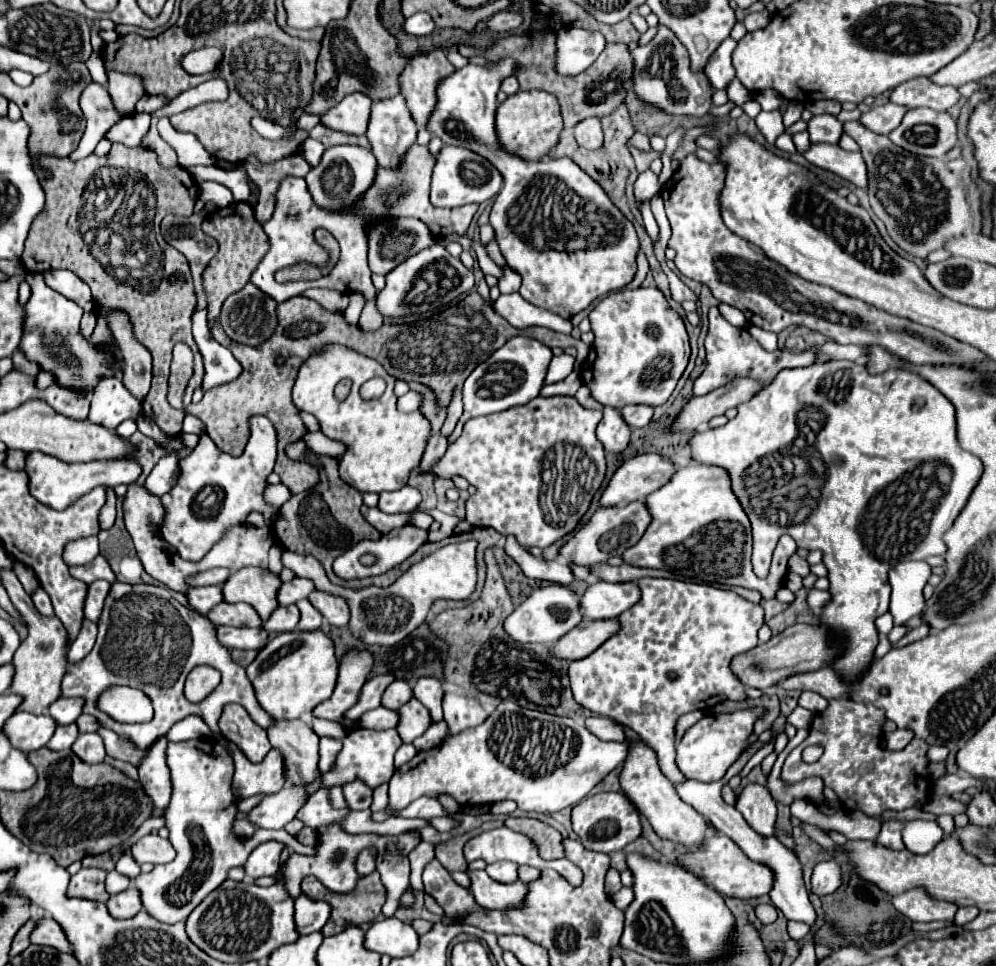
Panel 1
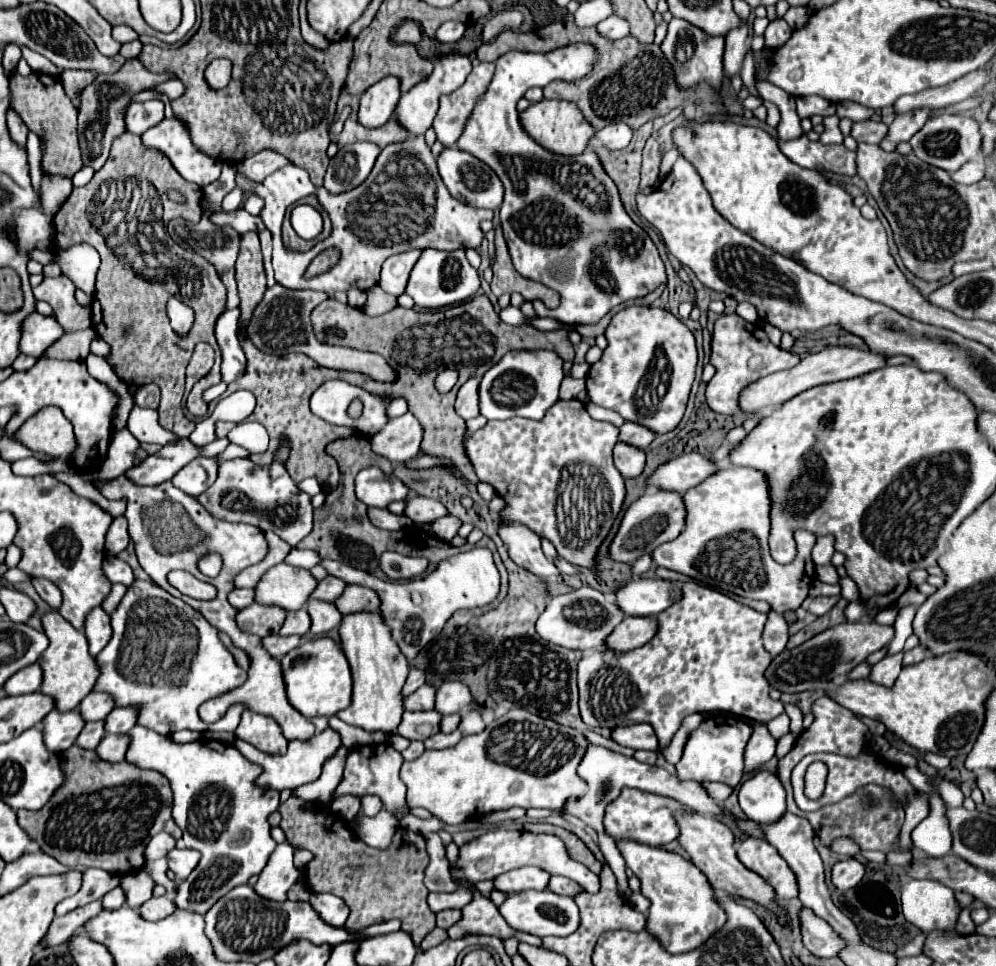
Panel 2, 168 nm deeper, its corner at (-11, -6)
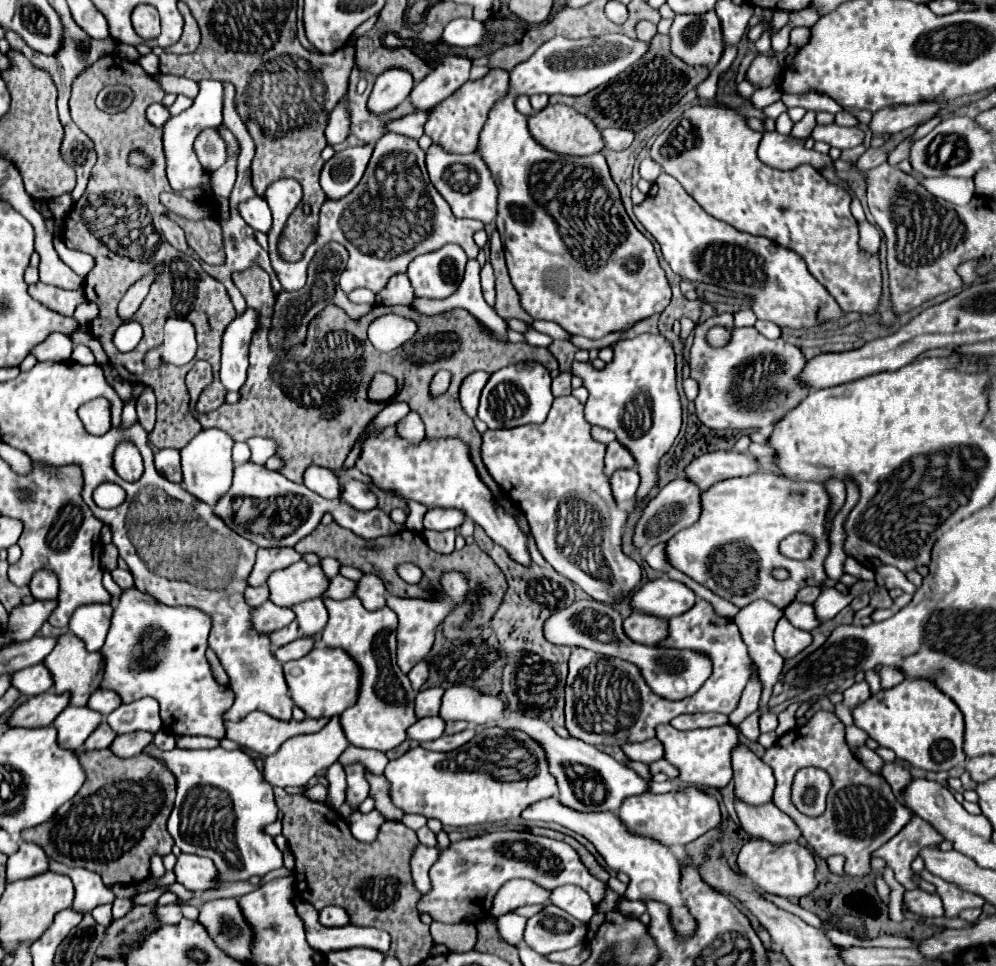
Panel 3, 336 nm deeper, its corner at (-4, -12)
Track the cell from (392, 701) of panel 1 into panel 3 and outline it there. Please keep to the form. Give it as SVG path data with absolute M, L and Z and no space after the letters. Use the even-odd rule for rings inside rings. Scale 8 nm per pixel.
M426 688L426 690L420 690L416 694L416 704L414 704L416 718L436 716L438 714L438 708L440 708L442 694L444 694L442 688Z

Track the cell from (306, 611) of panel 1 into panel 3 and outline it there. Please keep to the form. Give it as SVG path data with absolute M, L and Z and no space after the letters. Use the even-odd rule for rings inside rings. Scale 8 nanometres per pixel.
M320 598L300 602L300 604L292 606L292 610L296 614L296 622L302 630L302 636L308 636L308 638L316 636L318 632L324 630L326 622L328 622L328 612Z

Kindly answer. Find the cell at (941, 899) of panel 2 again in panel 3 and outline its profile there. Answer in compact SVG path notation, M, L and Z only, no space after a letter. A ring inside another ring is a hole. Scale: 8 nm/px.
M918 888L904 892L904 906L906 906L908 912L912 912L916 916L922 916L922 918L940 918L940 916L944 916L940 896L918 890Z

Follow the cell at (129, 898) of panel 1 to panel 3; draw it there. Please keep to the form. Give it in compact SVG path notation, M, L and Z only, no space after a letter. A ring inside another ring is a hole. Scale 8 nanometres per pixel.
M168 904L168 906L156 906L156 920L162 924L176 924L182 920L182 912L178 904Z

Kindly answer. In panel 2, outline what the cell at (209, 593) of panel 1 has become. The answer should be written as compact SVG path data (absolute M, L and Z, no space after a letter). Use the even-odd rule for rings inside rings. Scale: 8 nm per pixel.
M235 588L231 594L229 594L229 602L233 608L241 610L241 608L247 608L255 602L255 590L247 590L247 588Z

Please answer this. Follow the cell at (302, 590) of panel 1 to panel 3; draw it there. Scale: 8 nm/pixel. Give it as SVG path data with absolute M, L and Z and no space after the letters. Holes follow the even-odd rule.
M334 576L326 588L326 592L322 594L322 598L332 598L332 600L344 600L350 598L354 594L356 582L344 578L344 576Z

